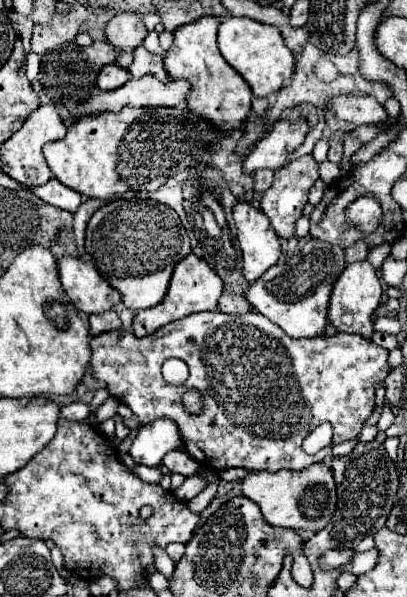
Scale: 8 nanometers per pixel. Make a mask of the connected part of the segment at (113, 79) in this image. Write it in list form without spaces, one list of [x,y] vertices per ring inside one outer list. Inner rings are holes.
[[[108,64],[98,74],[98,88],[100,90],[116,90],[130,80],[130,72],[118,64]]]

